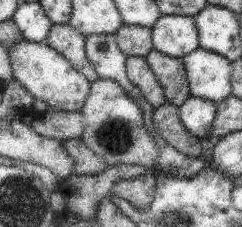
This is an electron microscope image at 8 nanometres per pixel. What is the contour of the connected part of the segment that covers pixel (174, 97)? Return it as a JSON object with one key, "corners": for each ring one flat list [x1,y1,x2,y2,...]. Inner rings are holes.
{"corners":[[153,49,145,55,148,68,163,89,167,103,180,106,190,97,185,69,180,58,171,58]]}

